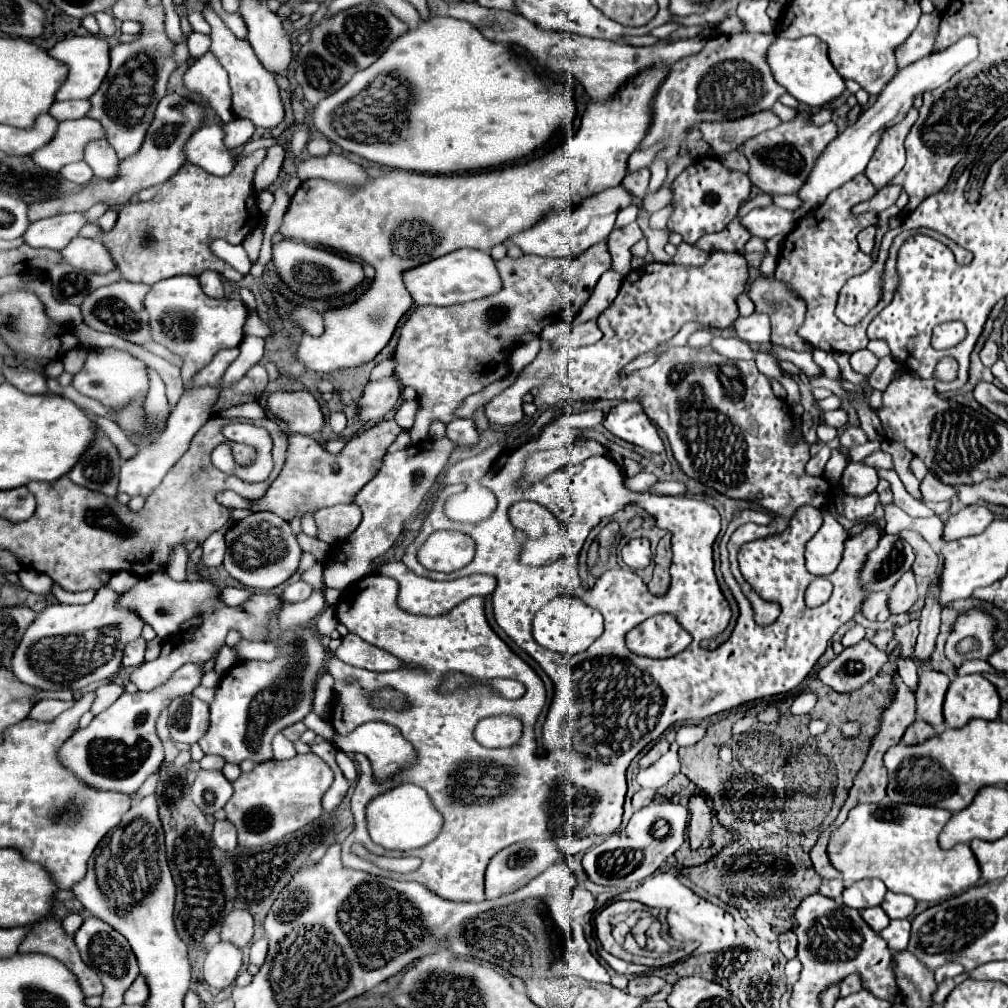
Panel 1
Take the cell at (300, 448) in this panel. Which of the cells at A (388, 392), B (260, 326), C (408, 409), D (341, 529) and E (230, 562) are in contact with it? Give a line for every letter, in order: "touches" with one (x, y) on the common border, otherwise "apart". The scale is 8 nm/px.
A: touches (372, 425)
B: apart
C: touches (398, 424)
D: touches (332, 505)
E: touches (274, 514)

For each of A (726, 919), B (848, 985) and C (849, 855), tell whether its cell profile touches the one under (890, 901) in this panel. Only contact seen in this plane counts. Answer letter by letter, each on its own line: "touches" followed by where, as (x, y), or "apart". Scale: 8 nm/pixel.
A: apart
B: apart
C: touches (904, 894)

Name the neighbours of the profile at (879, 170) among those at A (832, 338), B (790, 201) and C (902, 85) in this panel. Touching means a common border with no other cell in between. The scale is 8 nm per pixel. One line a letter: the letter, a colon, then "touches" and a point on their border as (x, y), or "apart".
A: touches (870, 181)
B: apart
C: touches (880, 139)

